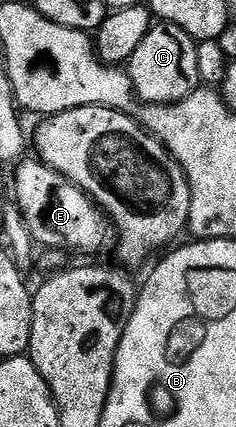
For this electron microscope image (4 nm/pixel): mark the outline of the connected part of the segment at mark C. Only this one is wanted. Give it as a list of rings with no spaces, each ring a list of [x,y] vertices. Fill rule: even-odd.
[[[169,22],[153,24],[146,32],[142,44],[126,63],[128,79],[141,103],[153,106],[169,106],[171,102],[190,96],[201,85],[198,76],[198,43],[182,28]]]

